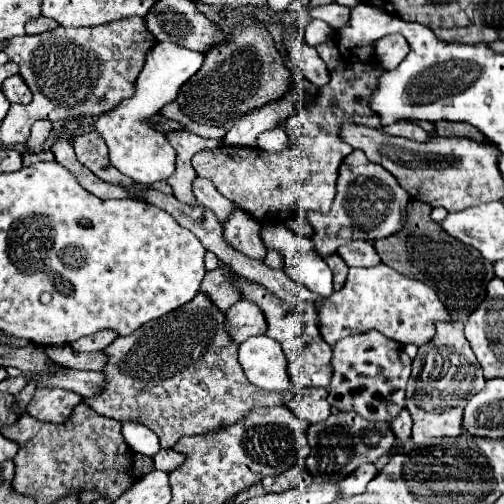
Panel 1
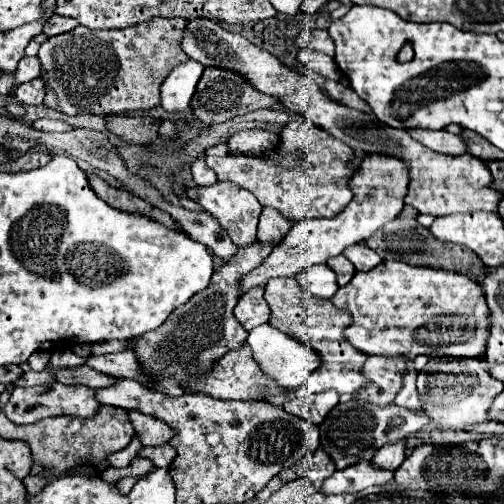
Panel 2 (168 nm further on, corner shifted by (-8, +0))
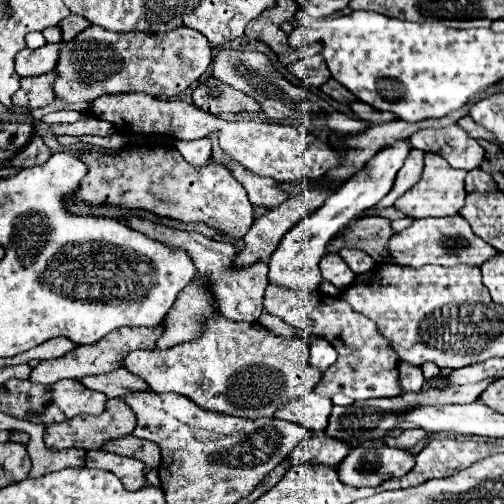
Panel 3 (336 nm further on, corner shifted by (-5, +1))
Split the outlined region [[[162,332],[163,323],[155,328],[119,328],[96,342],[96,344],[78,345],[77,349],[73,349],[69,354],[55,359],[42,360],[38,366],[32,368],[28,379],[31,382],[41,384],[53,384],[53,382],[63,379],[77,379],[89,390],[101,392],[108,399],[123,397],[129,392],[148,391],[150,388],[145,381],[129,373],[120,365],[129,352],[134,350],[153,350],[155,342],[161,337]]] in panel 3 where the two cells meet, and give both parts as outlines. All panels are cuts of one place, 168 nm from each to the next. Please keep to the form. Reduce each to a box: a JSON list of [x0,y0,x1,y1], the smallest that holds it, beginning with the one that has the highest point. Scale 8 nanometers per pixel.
[[28,323,163,384],[80,367,150,399]]

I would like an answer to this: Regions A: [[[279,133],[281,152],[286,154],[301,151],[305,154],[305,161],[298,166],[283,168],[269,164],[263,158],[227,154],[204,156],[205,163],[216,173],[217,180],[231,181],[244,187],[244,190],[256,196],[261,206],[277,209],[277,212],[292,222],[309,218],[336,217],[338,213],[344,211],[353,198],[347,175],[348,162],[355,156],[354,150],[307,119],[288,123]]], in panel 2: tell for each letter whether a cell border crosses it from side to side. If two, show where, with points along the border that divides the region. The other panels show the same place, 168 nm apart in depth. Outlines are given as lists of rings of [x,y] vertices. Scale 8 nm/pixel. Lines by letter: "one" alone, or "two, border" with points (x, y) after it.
A: one

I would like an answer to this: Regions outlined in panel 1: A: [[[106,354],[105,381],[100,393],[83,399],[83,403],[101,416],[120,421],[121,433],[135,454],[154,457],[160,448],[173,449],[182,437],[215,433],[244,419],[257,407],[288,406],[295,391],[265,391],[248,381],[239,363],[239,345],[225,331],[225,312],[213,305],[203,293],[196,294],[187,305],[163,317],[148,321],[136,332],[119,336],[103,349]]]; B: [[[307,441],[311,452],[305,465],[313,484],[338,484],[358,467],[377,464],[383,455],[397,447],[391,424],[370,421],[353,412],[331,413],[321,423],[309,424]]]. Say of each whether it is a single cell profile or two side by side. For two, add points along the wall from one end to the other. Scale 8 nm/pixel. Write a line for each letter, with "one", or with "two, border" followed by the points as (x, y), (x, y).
A: two, border (121, 422), (135, 419), (145, 424), (155, 434), (161, 447)
B: one

